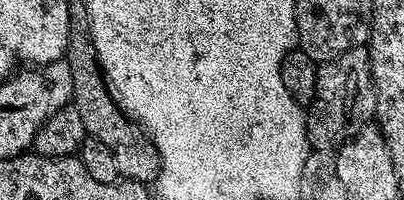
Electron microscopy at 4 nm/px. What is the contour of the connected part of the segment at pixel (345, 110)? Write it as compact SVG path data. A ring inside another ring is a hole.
M356 46L343 56L335 56L335 60L322 62L317 67L315 80L315 96L307 106L305 129L309 132L312 145L317 148L337 148L341 143L349 142L356 134L366 129L374 121L377 112L377 90L373 86L373 73L369 51L365 46Z

